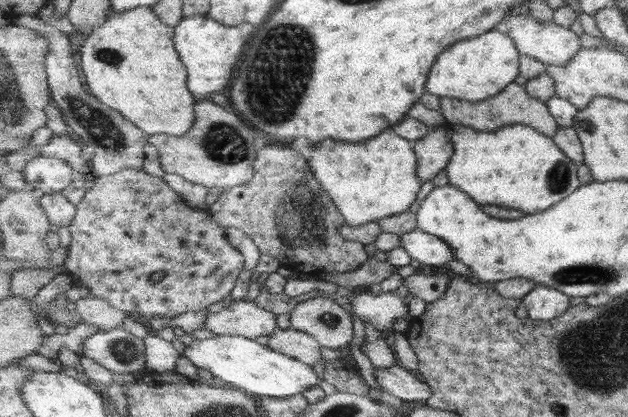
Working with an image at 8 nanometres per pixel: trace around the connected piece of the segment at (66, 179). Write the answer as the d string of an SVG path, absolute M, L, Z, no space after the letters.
M37 156L29 160L23 170L27 183L45 194L65 192L65 188L73 182L73 167L59 158Z

